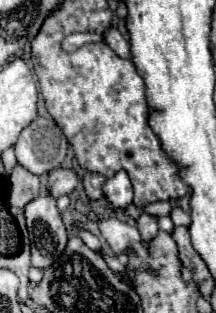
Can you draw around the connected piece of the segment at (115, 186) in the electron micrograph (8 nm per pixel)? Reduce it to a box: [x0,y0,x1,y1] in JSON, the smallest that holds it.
[102,170,132,210]

